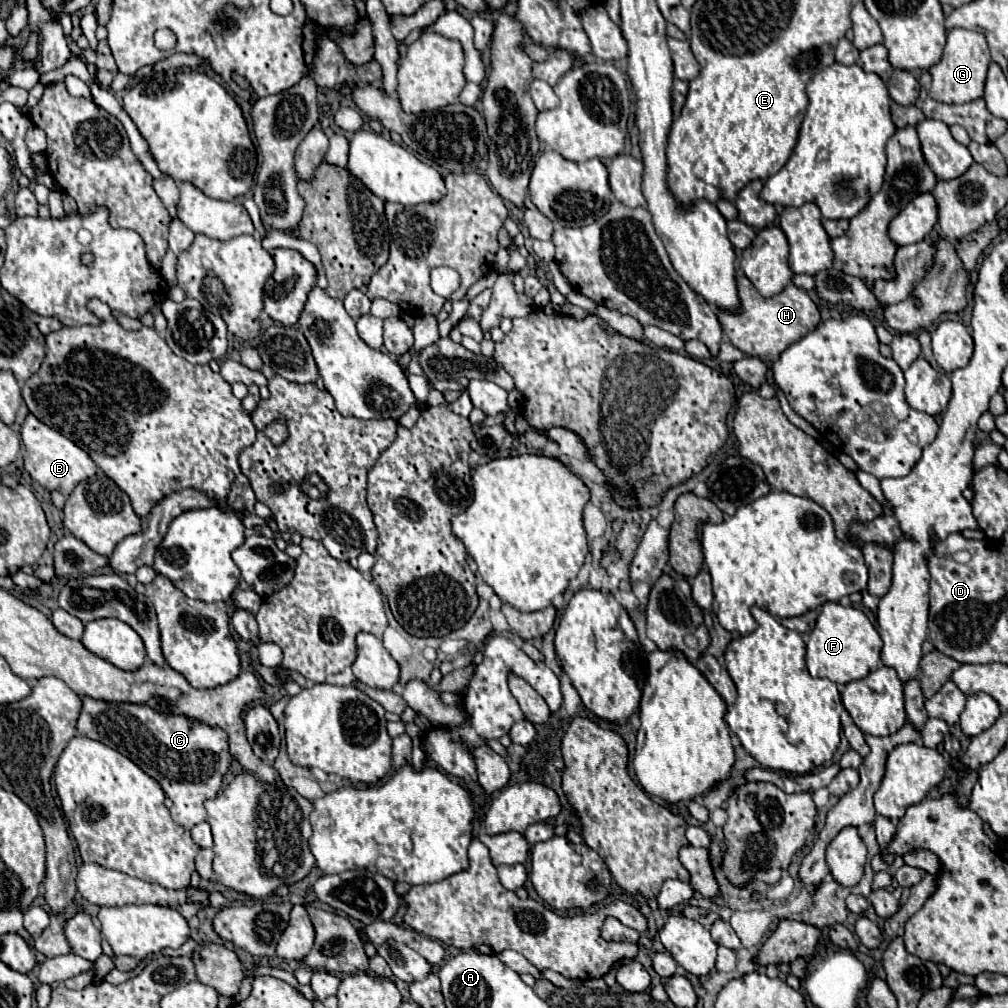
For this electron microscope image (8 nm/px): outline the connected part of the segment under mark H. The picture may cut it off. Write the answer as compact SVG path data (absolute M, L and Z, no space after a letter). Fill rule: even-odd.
M736 276L738 284L738 298L740 298L740 312L726 312L718 310L718 320L722 332L728 336L730 344L738 350L746 352L748 356L756 356L766 364L772 364L790 344L798 342L806 332L812 332L820 322L820 312L806 290L788 284L780 294L772 298L762 298L754 284L744 276Z

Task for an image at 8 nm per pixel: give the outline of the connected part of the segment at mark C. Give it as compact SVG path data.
M84 698L82 712L78 716L78 734L118 750L138 764L150 778L154 778L172 800L172 820L186 830L206 820L204 800L216 798L222 788L222 778L232 762L224 730L202 720L176 714L172 708L170 712L164 712L154 710L148 704Z

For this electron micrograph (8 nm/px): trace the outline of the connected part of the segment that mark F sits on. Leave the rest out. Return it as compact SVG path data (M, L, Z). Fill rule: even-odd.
M826 602L816 620L814 630L810 632L806 666L814 678L828 678L836 684L848 684L852 680L862 680L864 676L878 668L880 650L882 640L864 612L852 606Z

